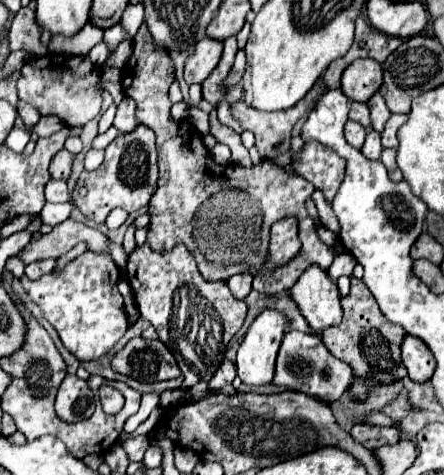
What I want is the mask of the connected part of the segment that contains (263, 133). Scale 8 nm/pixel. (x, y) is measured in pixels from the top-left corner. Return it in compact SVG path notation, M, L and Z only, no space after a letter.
M319 79L317 83L315 83L315 87L305 95L305 99L301 99L295 107L291 107L291 109L287 109L287 111L273 111L273 113L265 113L265 111L255 111L253 107L247 107L245 103L243 103L243 99L241 101L237 101L237 103L233 103L233 109L231 109L231 113L233 113L233 117L241 123L241 127L243 129L249 129L253 135L255 135L255 147L257 147L257 151L259 151L259 155L261 155L261 159L267 159L267 161L275 161L279 155L283 155L283 153L287 153L289 151L289 145L291 145L291 131L293 131L293 125L305 115L305 111L313 105L313 103L317 103L317 99L327 91L329 87L327 87L327 83L323 81L323 79Z

